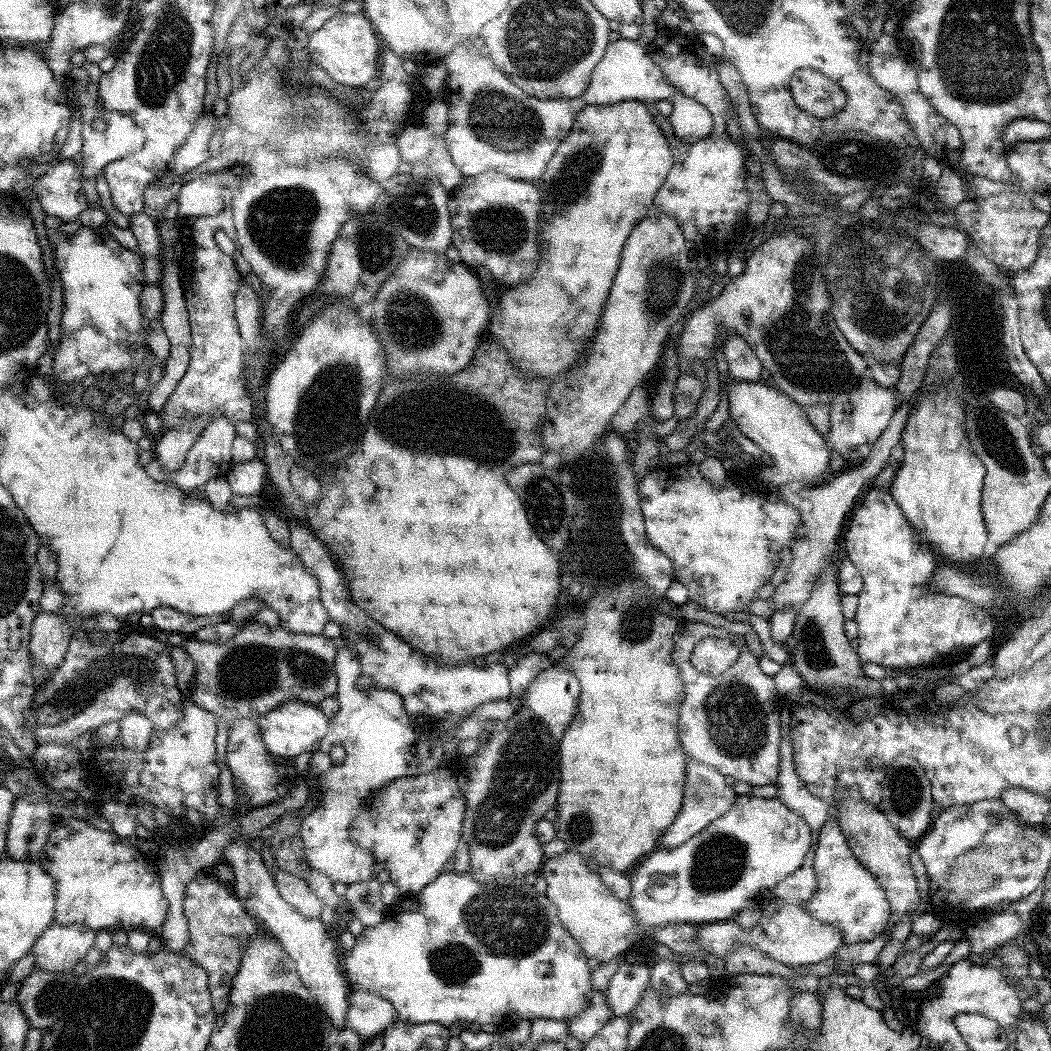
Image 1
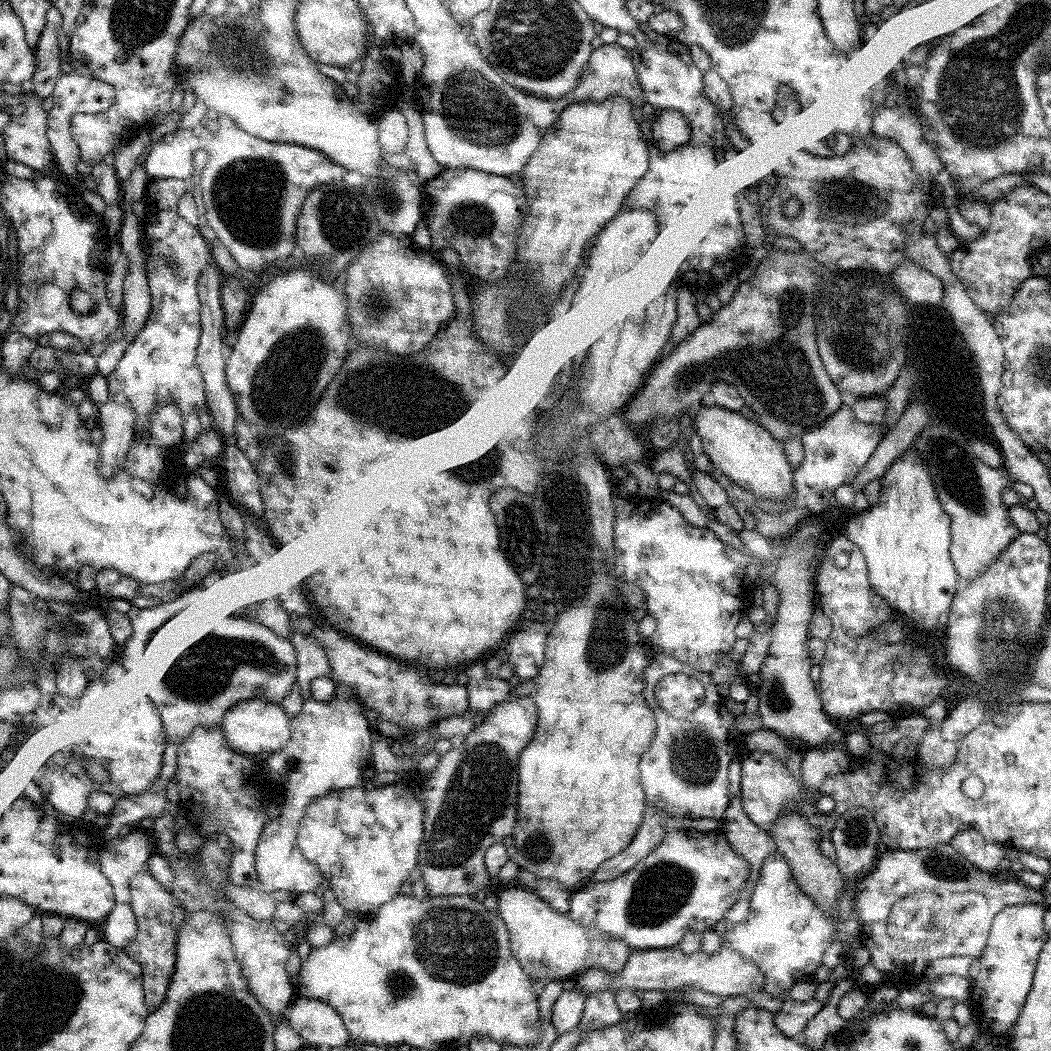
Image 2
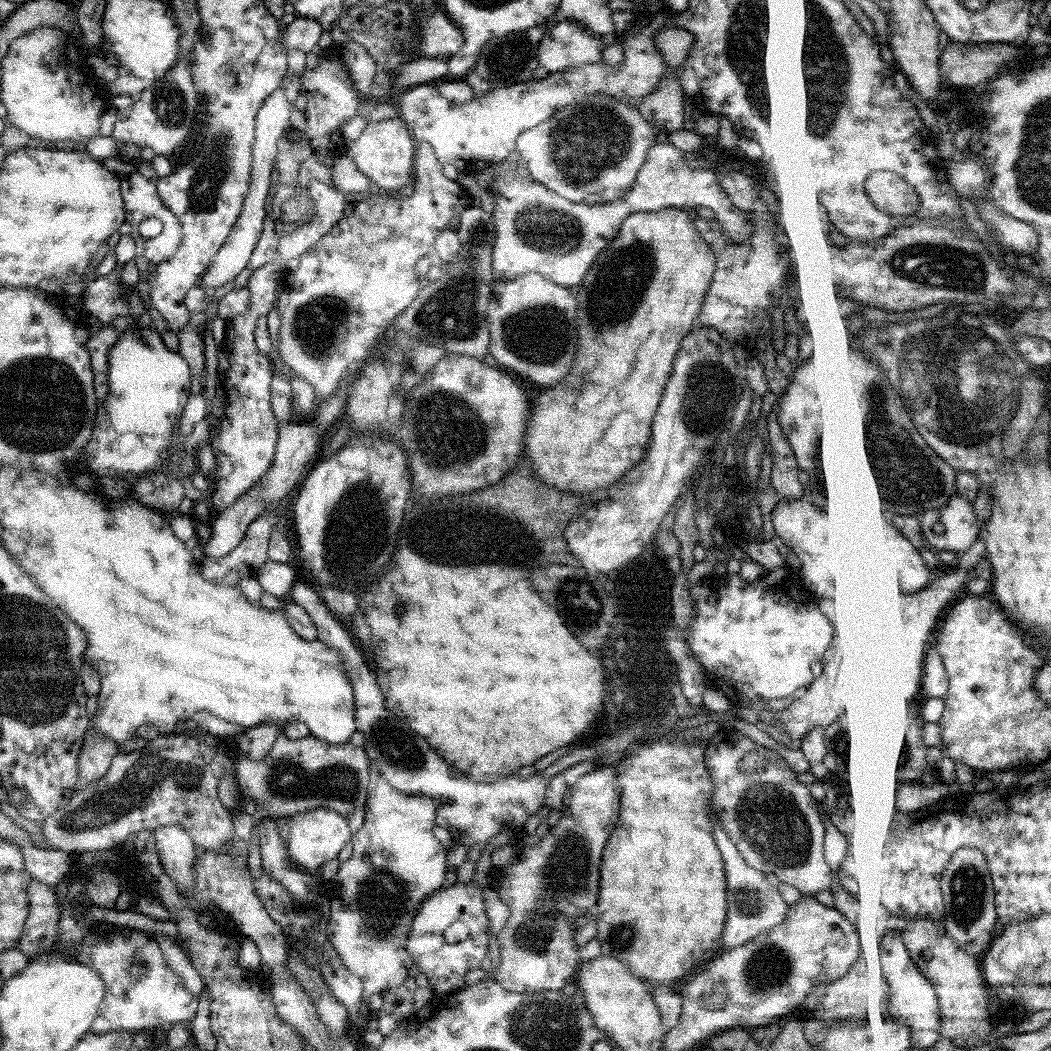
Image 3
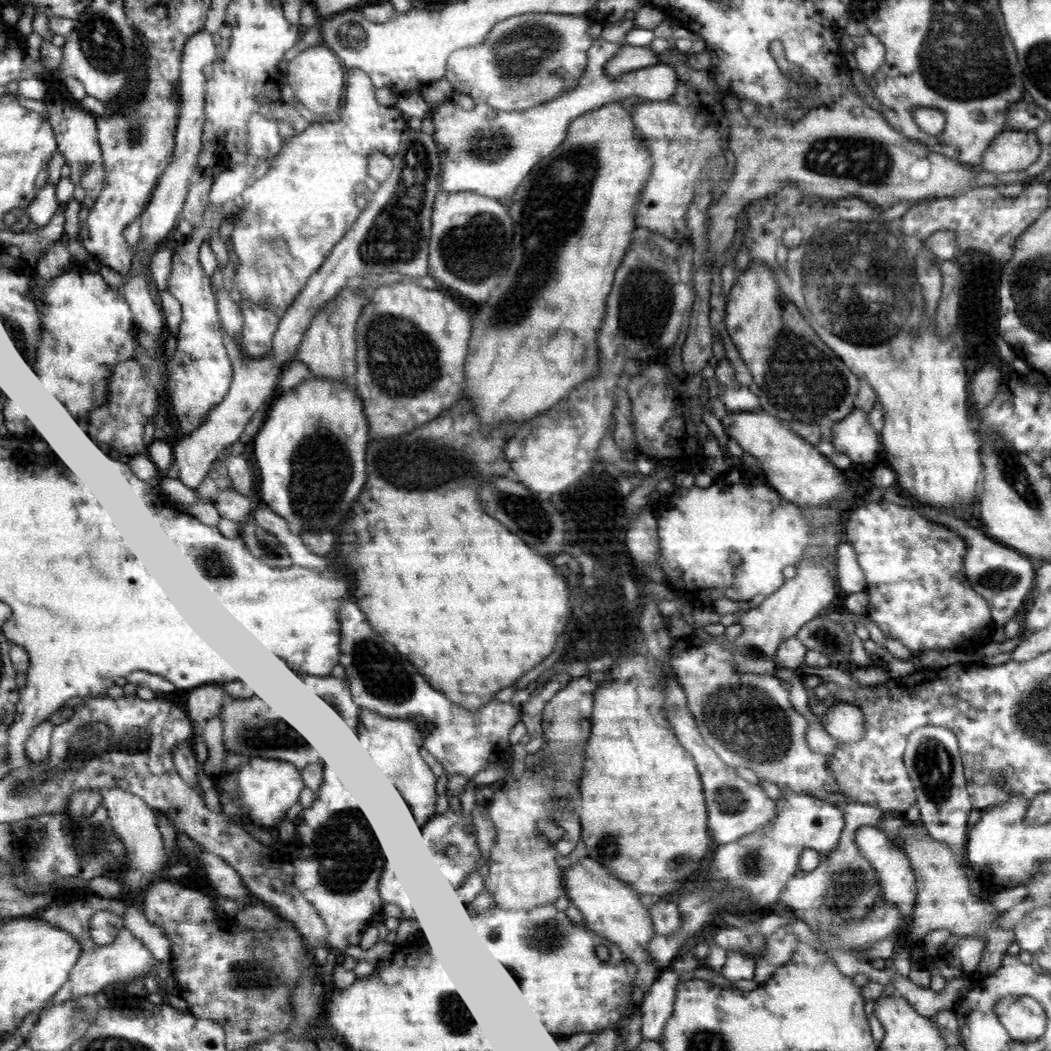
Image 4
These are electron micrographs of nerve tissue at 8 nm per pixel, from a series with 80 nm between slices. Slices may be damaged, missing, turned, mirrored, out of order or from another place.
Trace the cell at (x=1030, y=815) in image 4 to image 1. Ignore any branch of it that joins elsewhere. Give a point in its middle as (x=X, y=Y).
(x=1031, y=809)

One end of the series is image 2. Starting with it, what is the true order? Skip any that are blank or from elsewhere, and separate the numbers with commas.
2, 1, 3, 4

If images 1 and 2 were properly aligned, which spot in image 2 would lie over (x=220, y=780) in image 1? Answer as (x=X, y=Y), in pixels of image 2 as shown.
(x=169, y=772)

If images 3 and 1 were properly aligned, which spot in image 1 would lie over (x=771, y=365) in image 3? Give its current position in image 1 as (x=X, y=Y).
(x=725, y=258)

